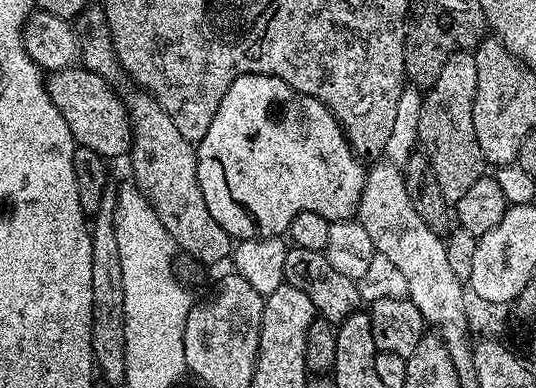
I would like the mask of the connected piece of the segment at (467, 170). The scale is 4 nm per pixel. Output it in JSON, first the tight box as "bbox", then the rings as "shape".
{"bbox":[419,52,485,202],"shape":[[[455,52],[445,62],[437,82],[426,89],[419,119],[419,144],[437,174],[441,194],[454,202],[485,175],[485,161],[473,130],[473,98],[477,92],[477,62],[471,52]]]}

